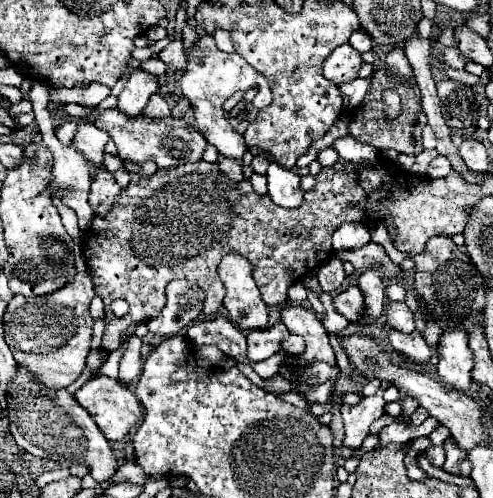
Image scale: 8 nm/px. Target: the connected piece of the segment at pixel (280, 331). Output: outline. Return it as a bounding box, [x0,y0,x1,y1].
[248,322,288,362]

